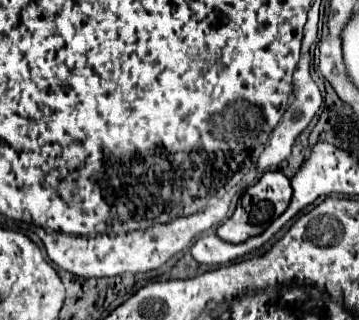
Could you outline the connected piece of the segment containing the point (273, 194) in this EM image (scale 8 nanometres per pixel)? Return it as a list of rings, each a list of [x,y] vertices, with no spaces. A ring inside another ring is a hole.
[[[270,171],[270,173],[264,173],[256,185],[248,187],[246,193],[250,195],[250,205],[248,207],[238,205],[234,215],[216,229],[216,235],[226,243],[244,243],[250,237],[264,233],[266,227],[286,211],[290,197],[292,197],[292,187],[290,187],[290,179],[286,175],[282,175],[278,171]]]

